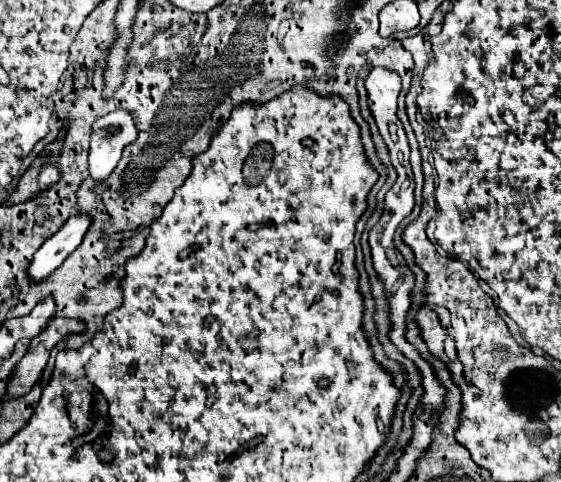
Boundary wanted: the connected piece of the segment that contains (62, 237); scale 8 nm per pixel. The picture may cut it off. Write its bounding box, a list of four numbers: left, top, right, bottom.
[28,213,90,281]

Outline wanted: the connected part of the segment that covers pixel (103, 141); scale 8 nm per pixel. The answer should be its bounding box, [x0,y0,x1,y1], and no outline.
[88,109,138,181]

